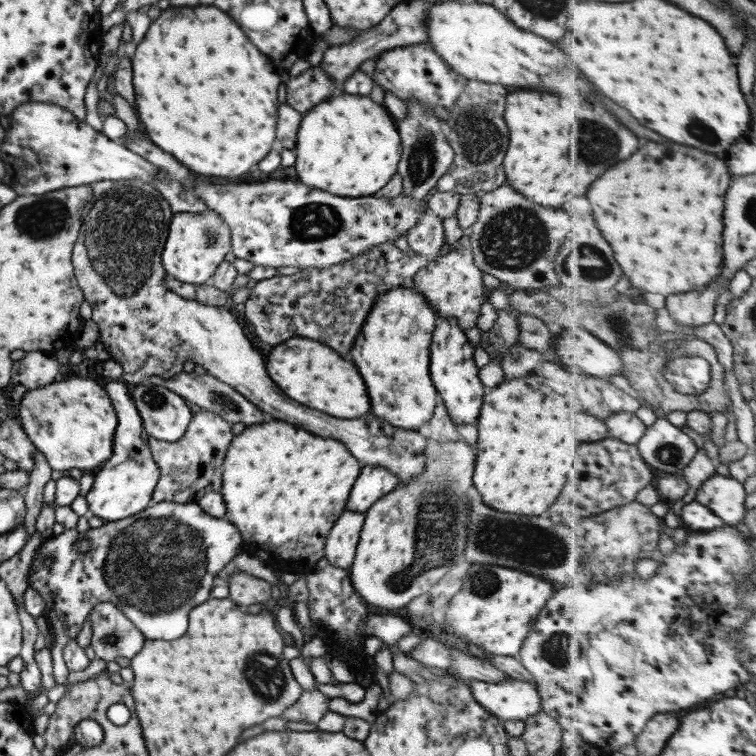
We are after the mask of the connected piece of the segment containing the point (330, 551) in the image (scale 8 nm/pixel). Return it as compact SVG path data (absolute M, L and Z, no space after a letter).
M345 510L329 529L324 542L324 557L330 565L347 569L352 563L364 514Z

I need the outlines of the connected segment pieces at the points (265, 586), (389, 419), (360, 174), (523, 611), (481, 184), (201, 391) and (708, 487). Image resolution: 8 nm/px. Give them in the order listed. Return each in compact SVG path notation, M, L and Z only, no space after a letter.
M235 571L227 577L228 599L236 605L249 606L249 604L263 603L267 600L274 588L266 580L261 580L250 574Z
M408 281L377 296L349 354L367 386L373 416L394 427L420 432L439 400L428 368L432 330L438 317L415 291Z
M343 92L318 102L301 115L294 169L303 184L335 196L371 196L396 173L402 150L395 120L368 96Z
M483 563L465 566L459 584L460 589L448 601L441 627L497 656L517 656L525 630L531 630L537 612L553 592L551 584L539 577Z
M467 81L456 98L449 116L443 121L444 134L453 151L453 160L436 182L436 192L456 192L458 195L489 192L505 184L502 158L508 143L508 128L503 111L506 91L495 83Z
M181 370L181 373L165 381L163 386L171 390L171 392L177 393L194 409L205 409L214 412L230 423L241 422L244 425L253 425L263 420L263 413L254 404L251 404L228 384L215 379L208 373L196 376L193 372L187 374Z
M715 474L701 485L696 500L712 509L726 525L735 527L744 523L748 513L745 506L747 494L745 485L731 474Z

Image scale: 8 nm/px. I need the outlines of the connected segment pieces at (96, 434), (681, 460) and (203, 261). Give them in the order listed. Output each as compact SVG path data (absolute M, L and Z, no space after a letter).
M61 375L45 386L27 389L20 398L18 421L53 470L89 470L111 456L111 440L117 424L115 411L103 386L88 378Z
M665 417L647 427L637 446L648 465L669 475L682 473L699 450L691 436Z
M211 209L196 213L172 213L166 242L160 256L165 274L193 286L209 283L217 266L231 250L230 233L224 220Z

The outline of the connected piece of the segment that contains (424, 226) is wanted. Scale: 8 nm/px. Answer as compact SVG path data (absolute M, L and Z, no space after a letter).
M426 211L413 228L406 233L407 245L413 253L425 256L427 261L433 261L444 244L442 220Z

